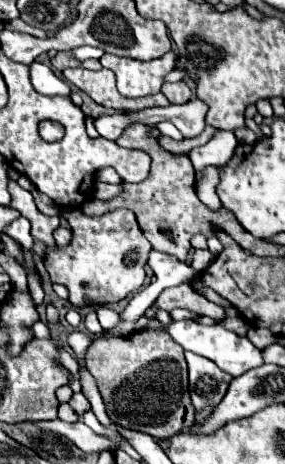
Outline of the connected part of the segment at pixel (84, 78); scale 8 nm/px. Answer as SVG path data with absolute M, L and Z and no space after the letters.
M67 68L63 70L65 80L75 84L79 90L89 94L97 104L105 108L121 108L125 114L139 112L151 106L169 106L163 94L143 96L143 98L125 98L121 96L116 87L116 78L111 70L91 72L85 68Z

